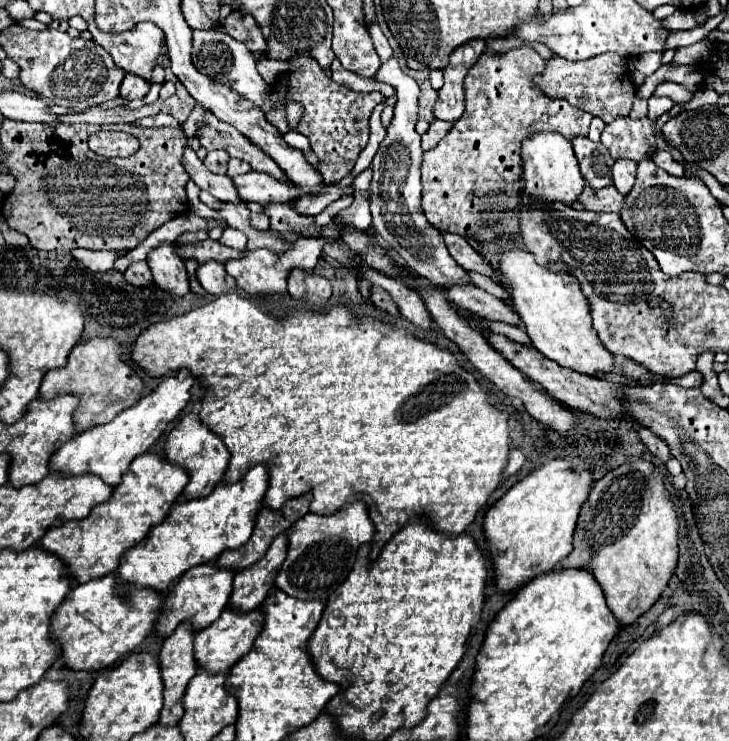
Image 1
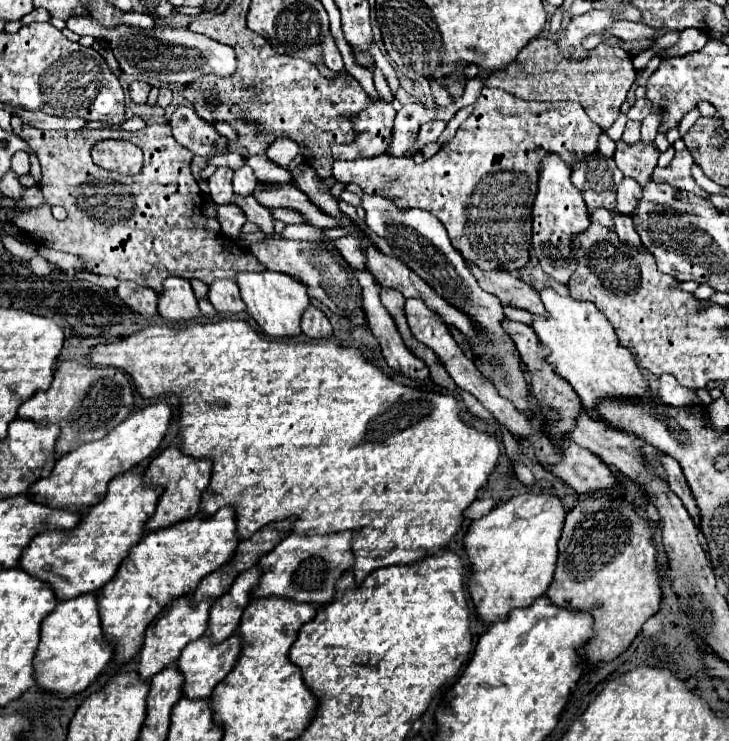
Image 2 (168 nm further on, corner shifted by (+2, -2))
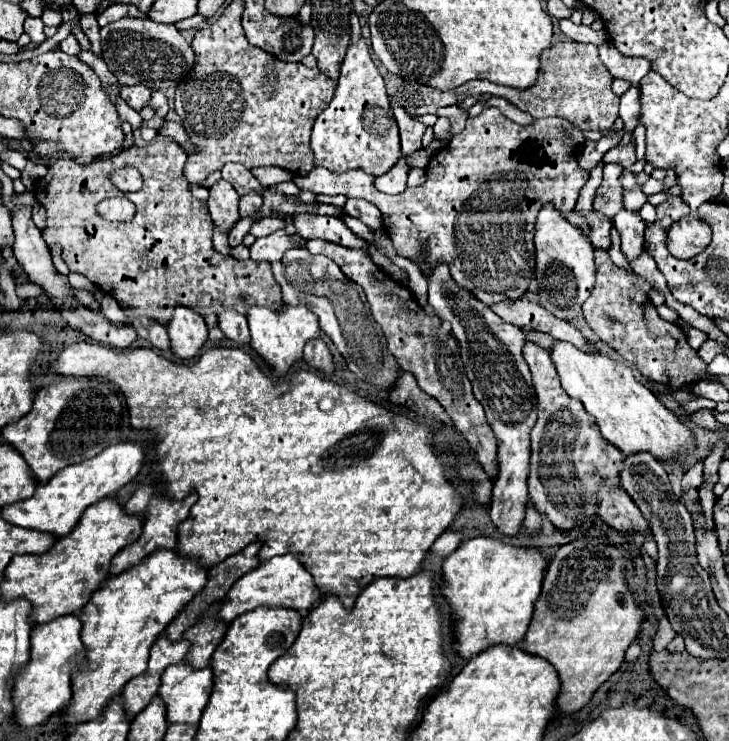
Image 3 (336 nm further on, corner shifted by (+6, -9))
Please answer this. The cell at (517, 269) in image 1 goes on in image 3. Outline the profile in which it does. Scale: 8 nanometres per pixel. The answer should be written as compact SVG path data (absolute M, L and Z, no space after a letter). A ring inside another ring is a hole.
M588 340L586 344L588 350L580 350L570 342L556 342L550 348L550 356L558 370L562 388L570 398L584 404L586 412L596 420L604 440L618 446L622 454L644 450L660 460L676 460L680 450L694 448L692 430L686 428L668 408L664 408L650 388L634 378L630 366L598 350L594 342Z

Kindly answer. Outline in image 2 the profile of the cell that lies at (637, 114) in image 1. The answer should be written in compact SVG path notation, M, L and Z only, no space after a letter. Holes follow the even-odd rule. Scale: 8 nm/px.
M628 121L624 135L622 135L624 143L638 143L640 141L640 123L638 121Z

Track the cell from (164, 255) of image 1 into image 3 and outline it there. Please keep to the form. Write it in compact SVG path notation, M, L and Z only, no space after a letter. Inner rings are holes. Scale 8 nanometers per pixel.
M174 306L174 314L168 322L168 336L172 352L178 358L194 358L208 340L208 328L204 318L192 306Z

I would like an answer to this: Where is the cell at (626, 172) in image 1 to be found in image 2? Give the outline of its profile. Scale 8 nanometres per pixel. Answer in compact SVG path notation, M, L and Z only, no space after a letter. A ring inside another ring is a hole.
M624 179L618 187L616 211L620 211L620 215L634 215L640 195L642 195L642 187L634 179Z

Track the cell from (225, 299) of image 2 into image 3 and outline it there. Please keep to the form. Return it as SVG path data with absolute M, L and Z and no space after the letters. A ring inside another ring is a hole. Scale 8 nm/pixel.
M224 308L224 310L218 314L218 326L222 328L222 332L224 332L230 340L240 342L240 344L248 344L248 342L250 342L250 330L248 330L246 316L240 314L238 310L234 310L234 308Z

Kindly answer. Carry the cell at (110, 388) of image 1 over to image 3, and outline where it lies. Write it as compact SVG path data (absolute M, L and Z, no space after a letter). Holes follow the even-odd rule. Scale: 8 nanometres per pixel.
M62 378L60 382L42 388L34 398L32 410L18 422L4 426L2 438L8 444L14 444L14 448L24 456L38 482L48 482L48 478L52 478L52 474L56 474L64 466L88 460L94 454L100 454L100 450L118 442L120 414L122 414L122 398L110 382L100 378Z

